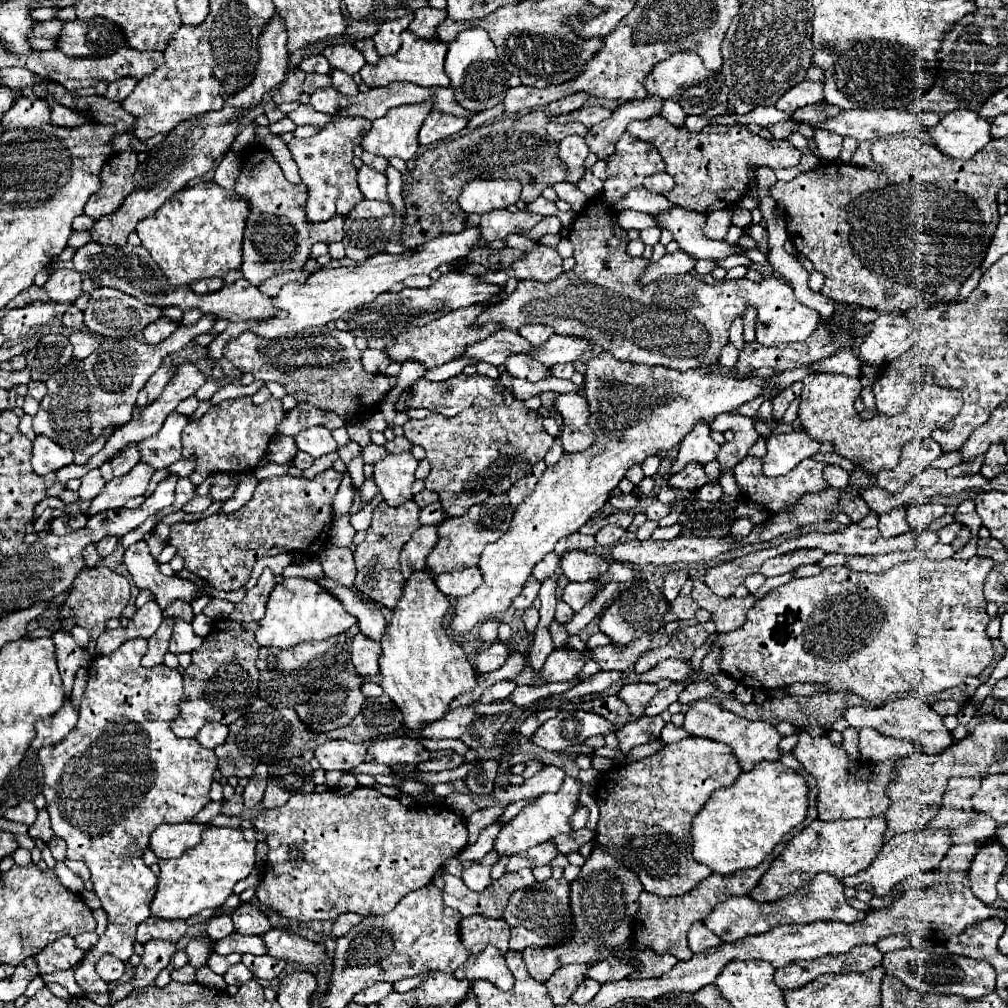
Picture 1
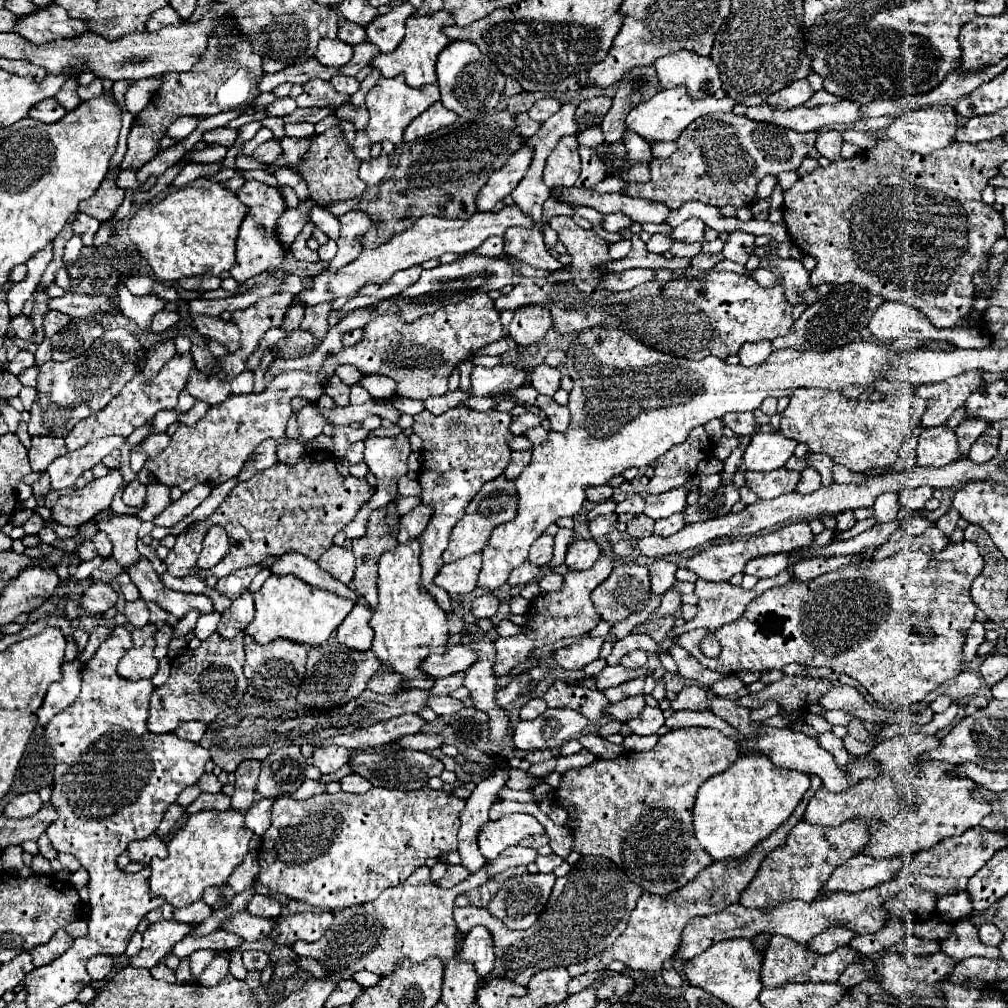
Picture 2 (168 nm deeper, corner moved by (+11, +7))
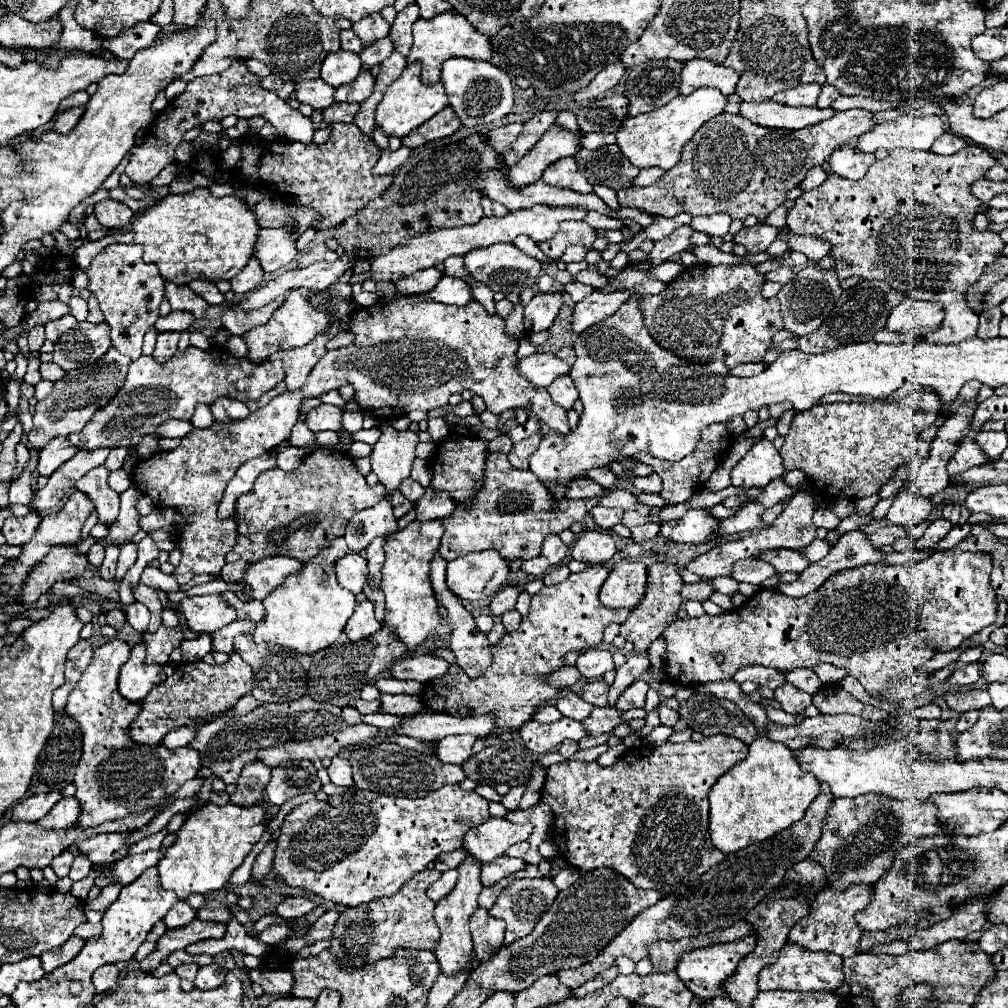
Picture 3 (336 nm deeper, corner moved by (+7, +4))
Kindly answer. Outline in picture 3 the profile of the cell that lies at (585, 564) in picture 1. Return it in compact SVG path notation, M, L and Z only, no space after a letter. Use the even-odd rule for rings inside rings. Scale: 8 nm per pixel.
M583 532L571 546L571 556L585 564L605 564L615 554L615 542L607 532Z

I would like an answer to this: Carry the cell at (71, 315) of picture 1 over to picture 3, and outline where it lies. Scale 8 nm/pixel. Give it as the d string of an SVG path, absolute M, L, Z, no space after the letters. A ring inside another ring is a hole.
M67 314L67 316L59 318L59 320L51 320L51 322L45 324L45 336L47 336L47 340L55 342L67 328L71 328L75 324L77 324L77 320L71 314Z

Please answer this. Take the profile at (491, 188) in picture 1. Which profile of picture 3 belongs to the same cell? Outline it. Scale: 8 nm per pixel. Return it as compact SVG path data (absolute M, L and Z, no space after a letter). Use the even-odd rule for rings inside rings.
M553 124L535 144L527 156L523 156L517 164L507 168L507 184L511 188L523 188L537 182L543 170L563 156L575 156L581 148L579 140L563 126Z

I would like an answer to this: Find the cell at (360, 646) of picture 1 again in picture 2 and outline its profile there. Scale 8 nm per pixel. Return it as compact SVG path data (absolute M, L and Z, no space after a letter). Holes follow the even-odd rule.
M357 603L353 607L353 611L345 617L343 625L339 625L337 629L337 641L357 649L357 651L367 651L371 647L373 641L373 629L369 627L369 619L371 619L371 609L363 603Z

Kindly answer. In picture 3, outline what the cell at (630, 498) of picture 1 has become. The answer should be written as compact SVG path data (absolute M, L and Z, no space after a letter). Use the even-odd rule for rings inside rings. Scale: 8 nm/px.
M589 478L575 480L575 484L571 484L571 488L567 490L567 498L571 500L589 500L589 498L599 498L603 494L607 494L607 488L595 484Z

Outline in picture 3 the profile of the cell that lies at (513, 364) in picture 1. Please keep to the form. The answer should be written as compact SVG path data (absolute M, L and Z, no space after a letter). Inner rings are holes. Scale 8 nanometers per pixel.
M563 374L563 376L555 378L553 384L547 388L547 392L555 400L555 404L559 404L565 410L571 410L573 408L573 402L579 396L577 394L577 388L575 388L575 384L573 384L573 380L571 380L569 374Z

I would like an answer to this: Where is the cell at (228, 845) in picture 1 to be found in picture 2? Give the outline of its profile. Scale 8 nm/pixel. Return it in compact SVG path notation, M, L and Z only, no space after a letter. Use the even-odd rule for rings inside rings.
M205 809L191 815L187 823L177 831L177 835L167 843L169 855L165 859L151 859L151 893L165 897L165 901L173 907L185 907L193 901L199 901L203 889L227 883L227 877L247 855L251 837L253 831L245 827L245 817L241 811Z

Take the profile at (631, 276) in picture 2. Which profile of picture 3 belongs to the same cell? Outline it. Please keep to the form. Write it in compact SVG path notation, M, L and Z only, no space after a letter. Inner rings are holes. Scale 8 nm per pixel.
M595 288L587 298L583 298L579 304L575 304L575 310L573 310L573 330L579 334L579 332L587 330L589 326L609 318L633 294L635 292L631 292L631 290L603 292L601 288Z

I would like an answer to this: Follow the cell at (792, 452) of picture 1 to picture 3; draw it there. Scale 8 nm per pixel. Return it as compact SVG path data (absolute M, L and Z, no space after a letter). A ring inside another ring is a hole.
M761 438L735 464L731 472L731 484L741 486L741 488L765 486L783 474L785 474L785 464L779 450L773 446L771 440Z

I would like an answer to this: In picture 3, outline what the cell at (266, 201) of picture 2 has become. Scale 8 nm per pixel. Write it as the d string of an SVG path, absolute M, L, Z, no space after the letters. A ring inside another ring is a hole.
M253 254L247 266L235 278L231 278L231 288L237 294L245 294L249 290L255 290L263 282L263 276L265 276L265 270L261 268L257 256Z

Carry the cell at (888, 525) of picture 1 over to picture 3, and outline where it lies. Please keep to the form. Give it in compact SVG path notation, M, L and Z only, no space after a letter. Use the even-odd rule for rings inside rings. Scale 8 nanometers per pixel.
M901 490L895 496L893 506L889 508L887 520L891 524L915 526L921 520L929 518L929 514L931 514L931 500L929 498L915 494L915 492L909 492L909 490Z

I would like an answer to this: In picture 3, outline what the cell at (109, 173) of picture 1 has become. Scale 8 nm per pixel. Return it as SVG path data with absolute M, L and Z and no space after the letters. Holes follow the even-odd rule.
M111 198L95 204L95 218L107 228L119 228L127 224L131 216L133 216L133 210L127 204L111 200Z

